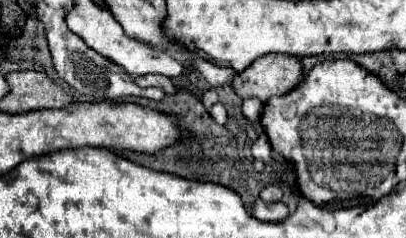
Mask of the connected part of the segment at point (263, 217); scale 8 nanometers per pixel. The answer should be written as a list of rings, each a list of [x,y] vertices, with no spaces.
[[[255,199],[253,215],[259,221],[281,221],[289,215],[289,209],[283,203],[265,203],[261,199]]]

